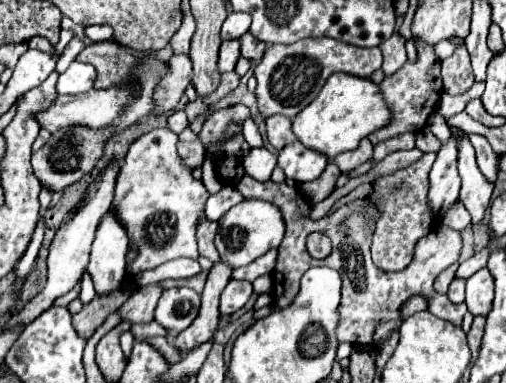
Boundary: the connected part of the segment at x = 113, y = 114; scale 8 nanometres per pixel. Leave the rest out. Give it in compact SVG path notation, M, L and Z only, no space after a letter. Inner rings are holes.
M146 56L144 64L136 70L138 80L140 82L140 94L134 94L132 88L124 86L124 88L108 88L108 90L88 90L86 94L74 94L74 96L58 96L54 100L54 106L50 106L50 110L40 110L38 112L38 124L50 132L62 128L62 126L90 126L94 130L98 128L106 128L106 126L114 126L116 130L124 130L132 124L136 124L140 118L148 116L154 108L154 86L158 84L158 80L164 74L164 62L154 60L154 56Z

